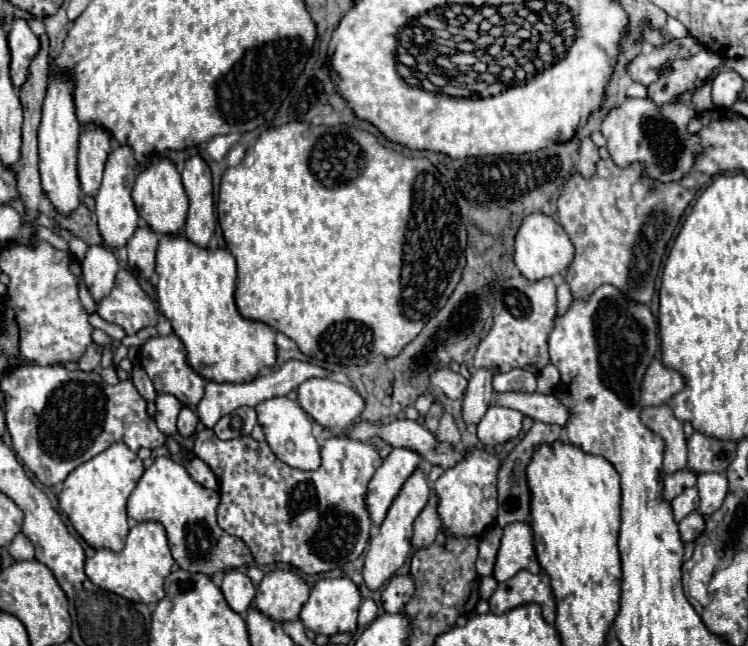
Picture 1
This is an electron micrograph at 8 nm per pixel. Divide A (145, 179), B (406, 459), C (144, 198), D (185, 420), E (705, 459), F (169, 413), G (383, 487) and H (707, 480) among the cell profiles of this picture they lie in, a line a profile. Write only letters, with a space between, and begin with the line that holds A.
A C
B G
D
E
F
H

